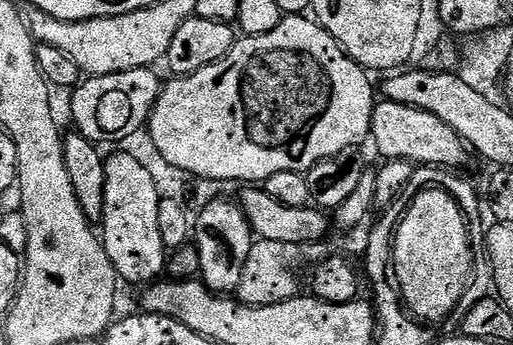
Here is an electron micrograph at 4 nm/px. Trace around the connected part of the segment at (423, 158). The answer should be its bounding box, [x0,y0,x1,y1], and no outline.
[370,99,468,170]

